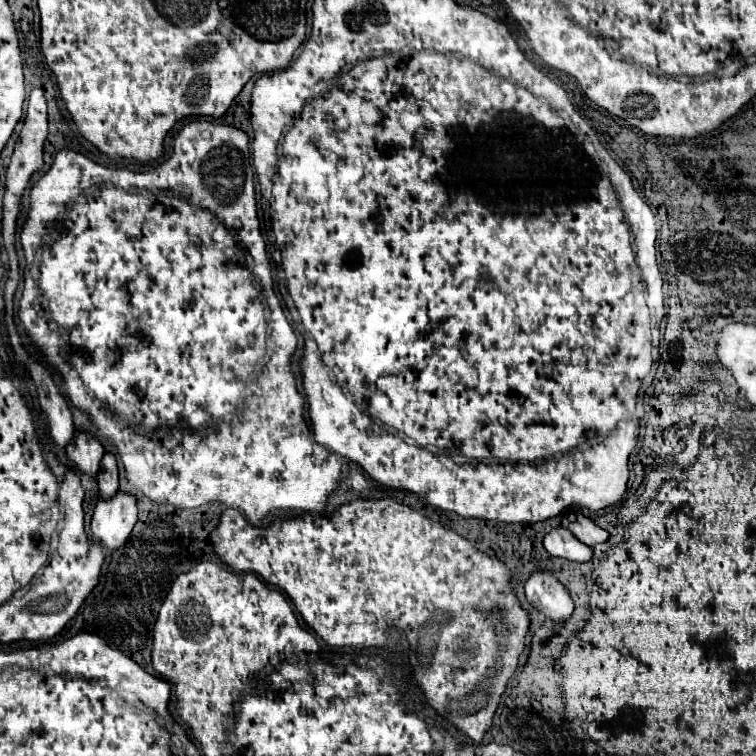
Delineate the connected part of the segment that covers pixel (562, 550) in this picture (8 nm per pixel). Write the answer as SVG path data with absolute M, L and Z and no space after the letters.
M553 528L547 536L545 536L545 548L551 556L557 558L565 558L571 562L589 562L593 556L593 550L579 542L567 528Z

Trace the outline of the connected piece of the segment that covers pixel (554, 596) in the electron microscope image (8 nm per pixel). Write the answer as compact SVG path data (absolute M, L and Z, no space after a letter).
M535 570L525 582L527 600L551 620L565 620L573 614L573 600L569 590L559 584L551 572Z

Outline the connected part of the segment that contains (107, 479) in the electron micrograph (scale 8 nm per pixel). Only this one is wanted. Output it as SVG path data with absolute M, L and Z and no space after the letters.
M105 452L101 460L101 468L97 474L97 484L101 490L101 498L111 498L119 490L119 476L117 476L117 460L111 452Z

